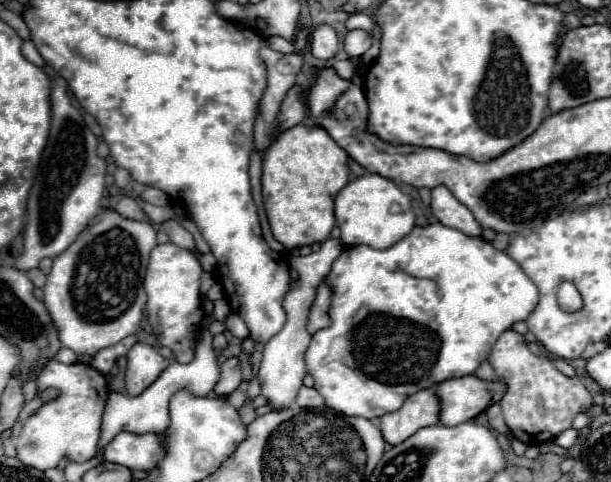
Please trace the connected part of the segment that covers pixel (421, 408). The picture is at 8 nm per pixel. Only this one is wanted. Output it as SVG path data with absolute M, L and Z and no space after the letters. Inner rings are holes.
M421 390L405 400L405 404L381 418L381 432L389 444L401 444L419 428L439 424L441 404L433 390Z

